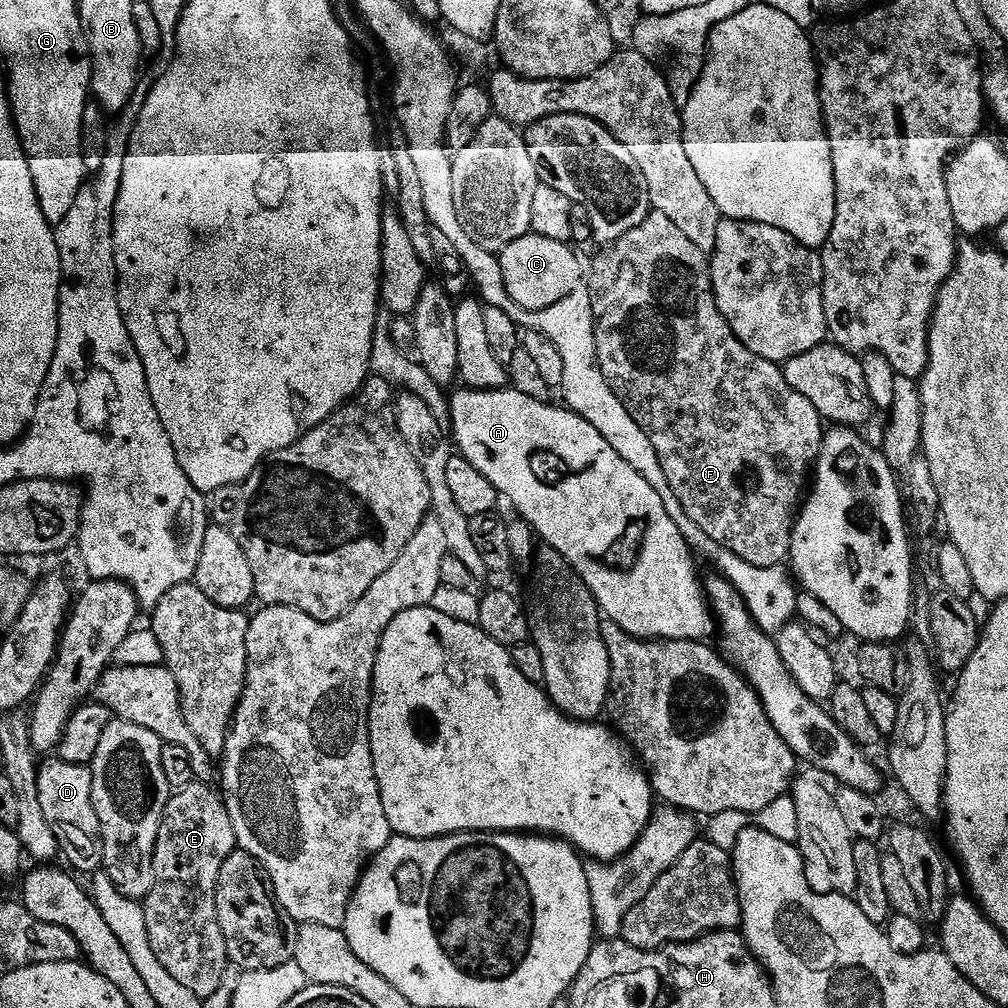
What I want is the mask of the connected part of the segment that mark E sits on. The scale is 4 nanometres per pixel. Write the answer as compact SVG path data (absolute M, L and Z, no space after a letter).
M203 782L179 789L168 804L168 815L160 831L156 847L156 887L146 904L146 922L150 942L154 946L154 954L158 954L158 962L170 970L171 976L182 986L194 990L201 998L209 998L224 984L224 971L230 968L228 939L218 918L218 886L222 866L230 854L237 851L234 822L228 813L228 806L223 795L220 796Z

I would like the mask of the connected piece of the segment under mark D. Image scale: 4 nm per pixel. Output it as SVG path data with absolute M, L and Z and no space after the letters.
M59 758L52 759L48 765L40 768L38 794L42 802L42 814L46 814L48 821L57 829L73 828L76 831L72 840L80 844L80 852L86 859L103 857L104 835L100 832L98 814L92 801L94 781L91 767L83 764L68 764Z

